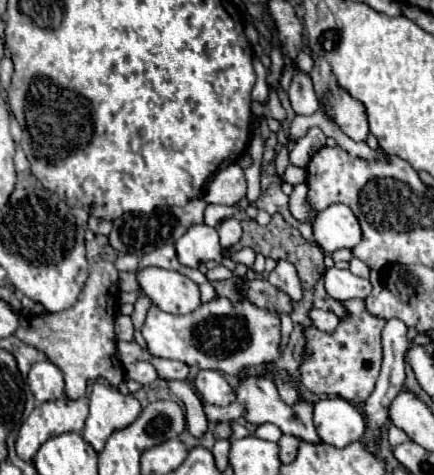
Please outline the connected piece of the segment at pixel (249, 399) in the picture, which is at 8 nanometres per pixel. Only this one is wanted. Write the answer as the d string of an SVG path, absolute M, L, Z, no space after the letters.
M241 376L239 380L239 386L235 388L235 398L237 398L237 404L243 406L245 414L243 418L251 424L275 424L279 426L285 434L293 434L297 438L303 438L307 442L319 442L319 436L315 432L315 426L313 426L313 408L307 404L307 402L297 402L293 406L287 406L279 394L277 394L277 388L275 384L269 380L269 378L259 378L259 376Z

